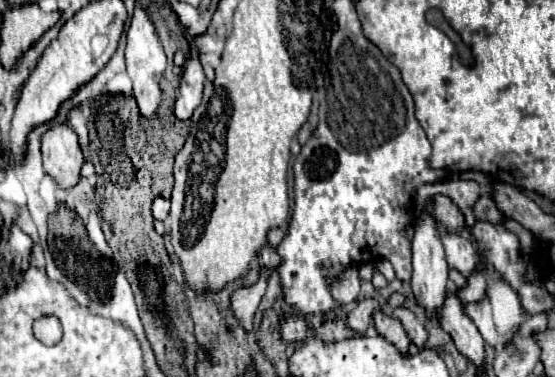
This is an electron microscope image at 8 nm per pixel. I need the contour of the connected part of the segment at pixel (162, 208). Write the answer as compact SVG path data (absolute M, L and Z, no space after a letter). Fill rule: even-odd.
M155 197L155 201L153 201L153 217L157 219L157 221L165 221L167 219L167 215L169 215L169 199L165 199L165 197Z

